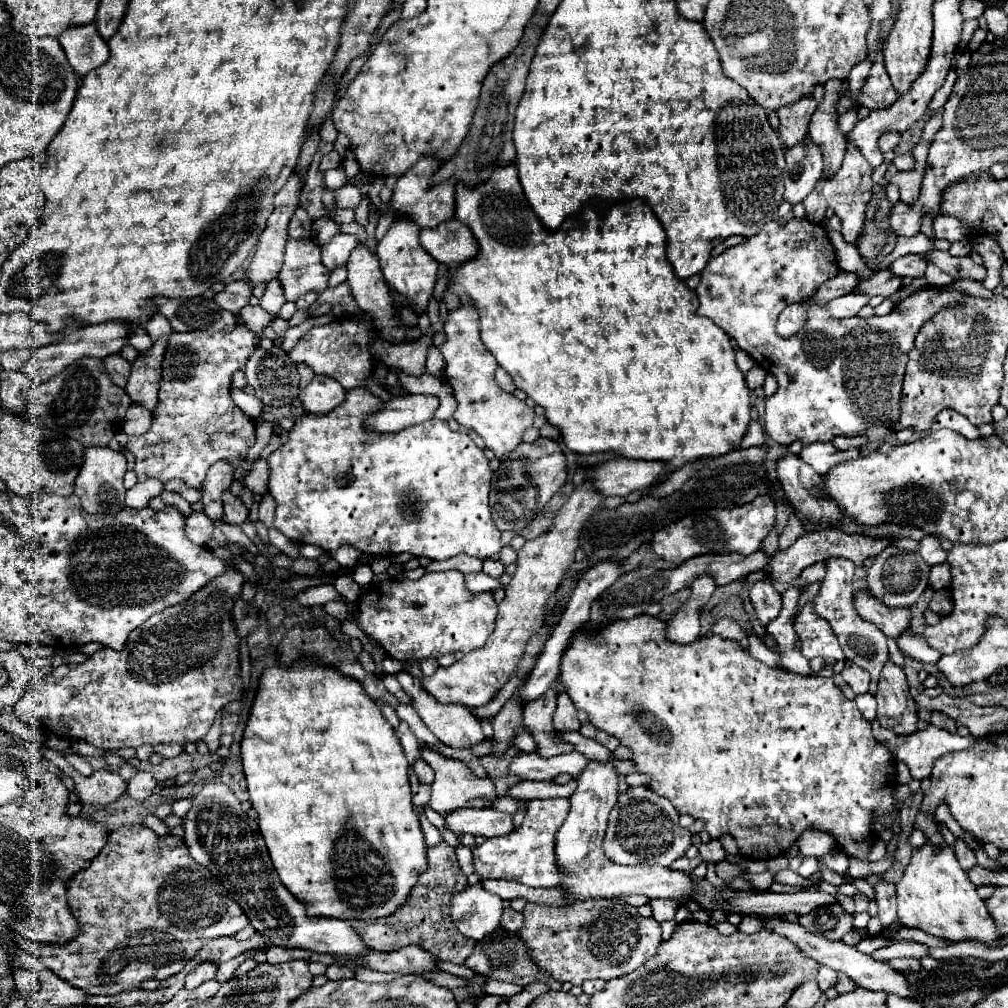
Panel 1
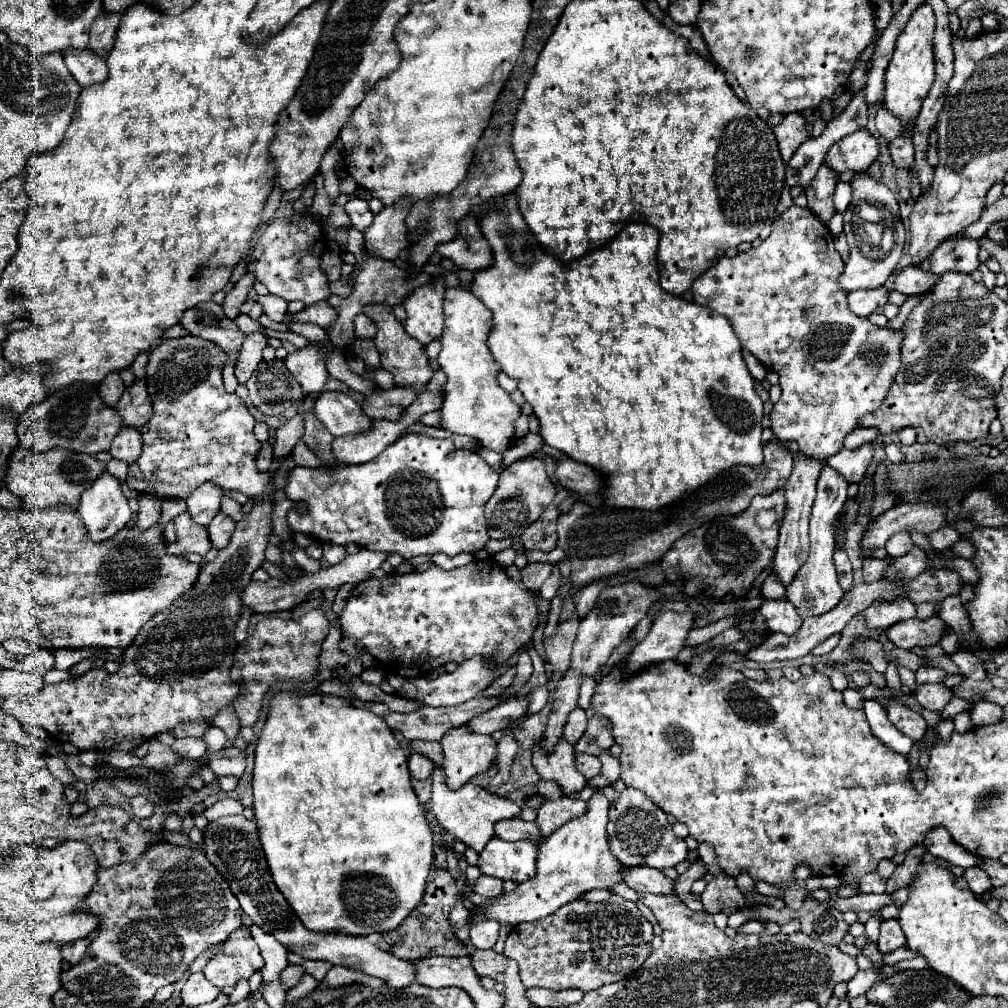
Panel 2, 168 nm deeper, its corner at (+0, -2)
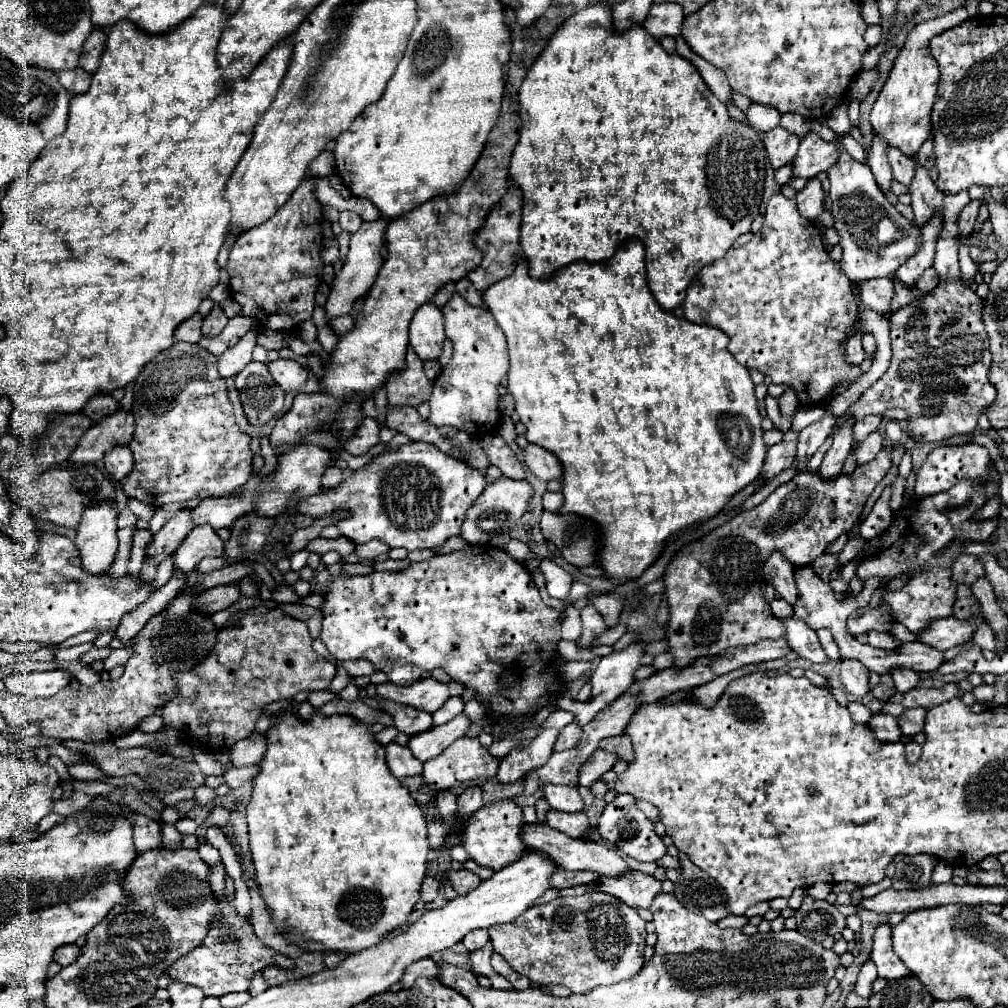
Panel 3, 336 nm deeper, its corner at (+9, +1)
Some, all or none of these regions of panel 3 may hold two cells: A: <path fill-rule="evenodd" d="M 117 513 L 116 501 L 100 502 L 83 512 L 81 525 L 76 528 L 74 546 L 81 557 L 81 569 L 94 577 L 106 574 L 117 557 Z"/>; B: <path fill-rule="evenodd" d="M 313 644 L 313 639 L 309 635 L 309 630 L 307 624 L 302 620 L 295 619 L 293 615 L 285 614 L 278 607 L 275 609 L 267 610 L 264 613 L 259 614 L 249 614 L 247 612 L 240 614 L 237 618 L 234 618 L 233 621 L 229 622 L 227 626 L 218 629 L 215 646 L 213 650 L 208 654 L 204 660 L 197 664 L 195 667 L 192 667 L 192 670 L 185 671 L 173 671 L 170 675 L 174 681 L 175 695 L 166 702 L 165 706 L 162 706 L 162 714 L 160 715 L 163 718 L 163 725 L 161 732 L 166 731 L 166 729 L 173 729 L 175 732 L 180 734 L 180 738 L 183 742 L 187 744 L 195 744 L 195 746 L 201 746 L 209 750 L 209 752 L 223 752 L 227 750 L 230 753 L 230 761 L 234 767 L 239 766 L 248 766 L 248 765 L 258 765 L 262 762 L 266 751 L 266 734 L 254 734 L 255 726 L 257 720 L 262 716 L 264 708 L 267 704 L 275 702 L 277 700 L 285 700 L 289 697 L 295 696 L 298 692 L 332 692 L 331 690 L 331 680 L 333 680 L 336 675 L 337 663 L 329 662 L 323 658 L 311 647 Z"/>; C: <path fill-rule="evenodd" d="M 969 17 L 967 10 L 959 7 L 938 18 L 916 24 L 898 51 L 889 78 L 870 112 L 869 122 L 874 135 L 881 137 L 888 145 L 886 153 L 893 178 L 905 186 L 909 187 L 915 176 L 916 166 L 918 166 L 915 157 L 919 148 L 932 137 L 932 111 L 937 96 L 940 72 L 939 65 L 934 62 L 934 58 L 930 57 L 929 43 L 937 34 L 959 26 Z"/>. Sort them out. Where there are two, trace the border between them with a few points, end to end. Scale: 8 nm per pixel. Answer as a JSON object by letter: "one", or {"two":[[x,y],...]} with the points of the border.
{"A":"one","B":{"two":[[253,734],[240,739],[229,752]]},"C":{"two":[[888,147],[891,145],[903,154],[914,158]]}}

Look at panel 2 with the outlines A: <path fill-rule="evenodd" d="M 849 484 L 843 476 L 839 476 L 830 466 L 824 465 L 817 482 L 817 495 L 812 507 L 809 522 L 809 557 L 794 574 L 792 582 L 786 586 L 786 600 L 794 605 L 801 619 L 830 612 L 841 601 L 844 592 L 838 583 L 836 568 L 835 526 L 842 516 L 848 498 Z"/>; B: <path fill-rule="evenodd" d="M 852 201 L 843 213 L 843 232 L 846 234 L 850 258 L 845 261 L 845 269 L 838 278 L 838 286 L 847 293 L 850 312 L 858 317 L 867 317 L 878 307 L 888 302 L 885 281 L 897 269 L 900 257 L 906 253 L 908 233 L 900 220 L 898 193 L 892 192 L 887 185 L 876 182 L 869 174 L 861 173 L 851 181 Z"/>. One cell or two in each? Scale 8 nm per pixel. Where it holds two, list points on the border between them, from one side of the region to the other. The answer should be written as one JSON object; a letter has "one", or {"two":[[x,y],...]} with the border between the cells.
{"A":"one","B":{"two":[[883,286],[858,289],[847,294]]}}

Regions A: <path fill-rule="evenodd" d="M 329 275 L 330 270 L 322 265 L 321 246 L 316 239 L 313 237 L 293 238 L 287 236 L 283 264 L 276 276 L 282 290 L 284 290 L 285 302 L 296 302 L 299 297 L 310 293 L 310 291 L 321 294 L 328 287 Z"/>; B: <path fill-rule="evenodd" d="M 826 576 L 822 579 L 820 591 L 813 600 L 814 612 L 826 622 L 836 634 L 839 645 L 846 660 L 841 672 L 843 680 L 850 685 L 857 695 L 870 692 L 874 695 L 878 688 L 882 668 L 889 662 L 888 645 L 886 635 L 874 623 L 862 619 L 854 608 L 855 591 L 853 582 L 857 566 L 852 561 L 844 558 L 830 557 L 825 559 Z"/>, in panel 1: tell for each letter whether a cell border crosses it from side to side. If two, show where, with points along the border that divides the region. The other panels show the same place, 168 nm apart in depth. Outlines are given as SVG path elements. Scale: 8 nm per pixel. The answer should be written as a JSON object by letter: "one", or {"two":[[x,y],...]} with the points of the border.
{"A":"one","B":{"two":[[846,661],[858,664],[870,675],[869,691]]}}

